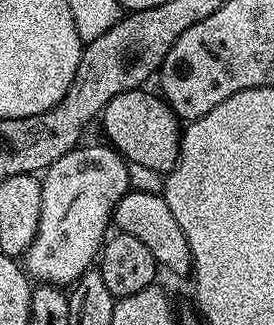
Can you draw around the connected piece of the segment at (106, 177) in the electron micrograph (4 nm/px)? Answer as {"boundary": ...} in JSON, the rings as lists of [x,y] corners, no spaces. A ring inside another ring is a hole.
{"boundary":[[[107,143],[77,146],[58,162],[48,167],[42,180],[42,214],[38,218],[38,230],[34,242],[30,242],[27,252],[22,257],[23,267],[29,277],[40,284],[72,286],[84,272],[97,263],[100,249],[110,232],[112,215],[120,199],[130,191],[128,184],[132,180],[130,165],[115,148]]]}

